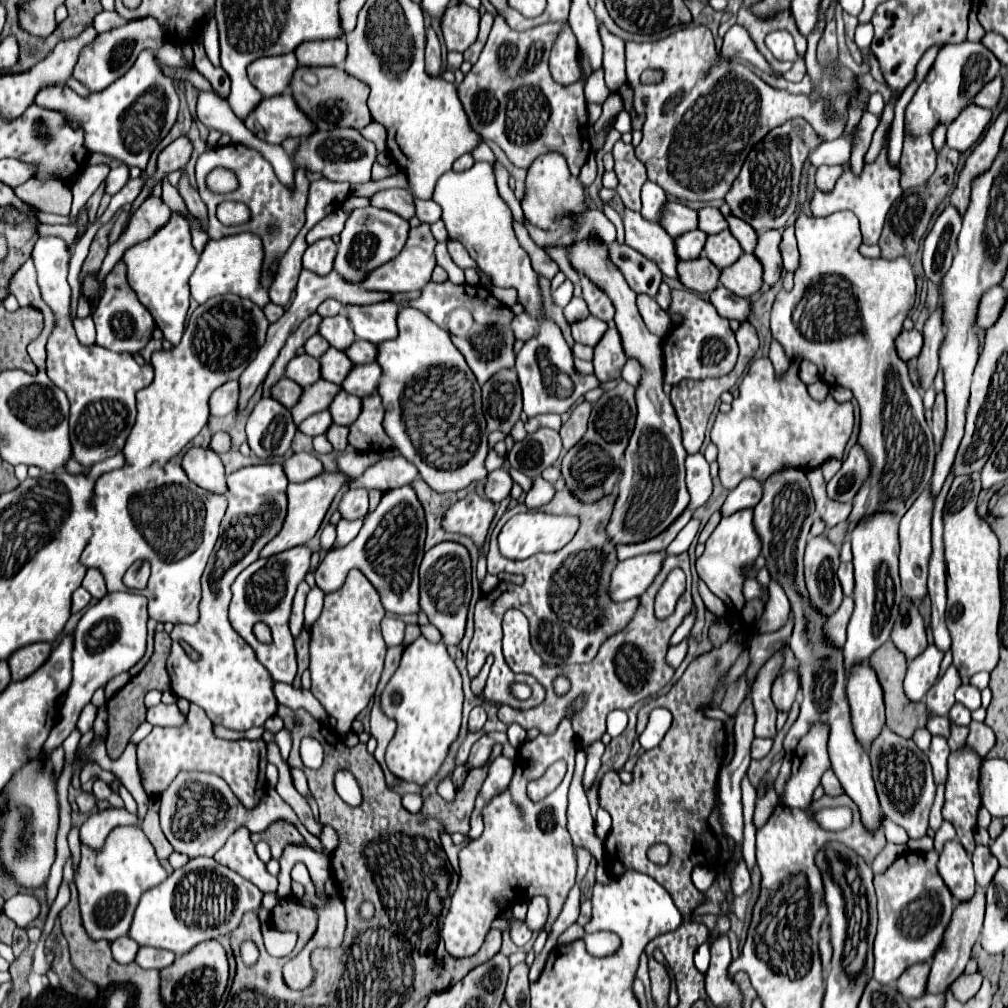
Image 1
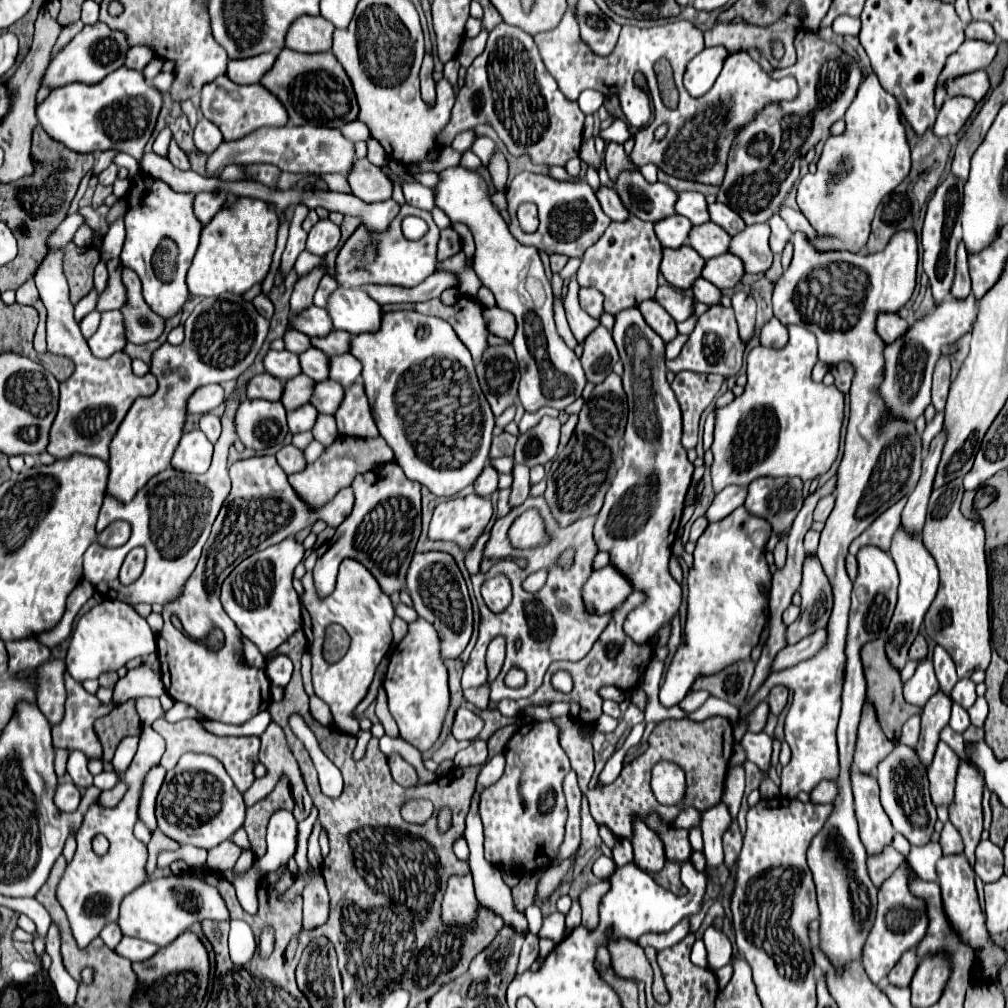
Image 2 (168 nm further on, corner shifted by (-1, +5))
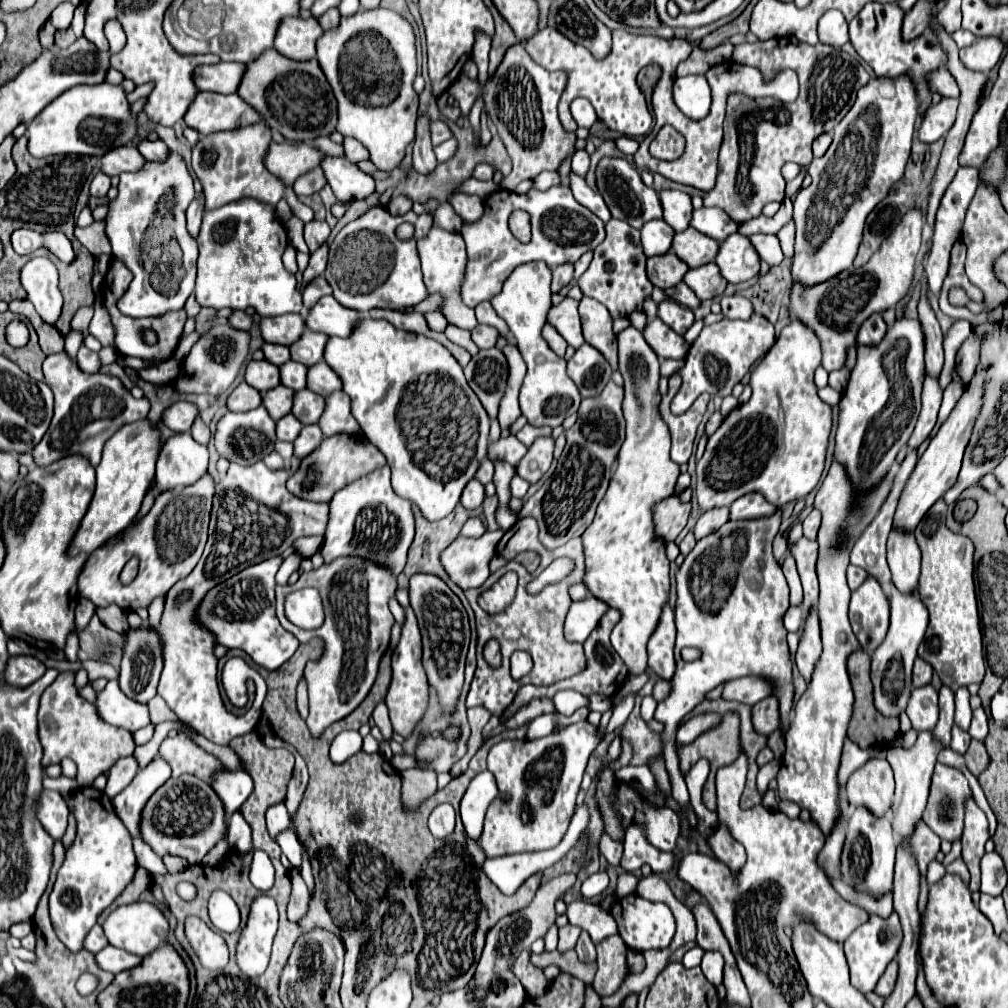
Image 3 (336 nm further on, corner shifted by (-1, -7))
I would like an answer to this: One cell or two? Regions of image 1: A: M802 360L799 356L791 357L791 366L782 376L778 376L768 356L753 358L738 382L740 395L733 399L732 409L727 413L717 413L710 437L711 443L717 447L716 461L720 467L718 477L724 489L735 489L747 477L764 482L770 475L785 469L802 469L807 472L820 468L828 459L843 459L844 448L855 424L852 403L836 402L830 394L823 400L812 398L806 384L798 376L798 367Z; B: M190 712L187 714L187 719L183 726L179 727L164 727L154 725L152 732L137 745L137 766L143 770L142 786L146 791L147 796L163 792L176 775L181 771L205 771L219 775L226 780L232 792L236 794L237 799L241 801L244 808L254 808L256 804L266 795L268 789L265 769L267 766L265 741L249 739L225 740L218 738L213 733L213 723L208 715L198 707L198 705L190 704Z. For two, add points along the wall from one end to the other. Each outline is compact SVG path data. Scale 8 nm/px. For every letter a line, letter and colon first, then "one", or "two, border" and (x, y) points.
A: one
B: one

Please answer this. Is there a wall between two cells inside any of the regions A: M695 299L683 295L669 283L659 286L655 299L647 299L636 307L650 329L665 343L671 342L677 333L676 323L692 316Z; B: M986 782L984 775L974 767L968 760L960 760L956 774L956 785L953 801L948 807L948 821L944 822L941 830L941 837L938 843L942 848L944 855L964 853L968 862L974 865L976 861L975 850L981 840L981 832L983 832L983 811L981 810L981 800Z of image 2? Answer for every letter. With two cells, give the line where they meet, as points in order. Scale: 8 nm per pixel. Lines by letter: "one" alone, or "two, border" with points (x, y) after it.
A: two, border (656, 299), (666, 311), (676, 322)
B: two, border (948, 821), (958, 832), (963, 843), (964, 852)

